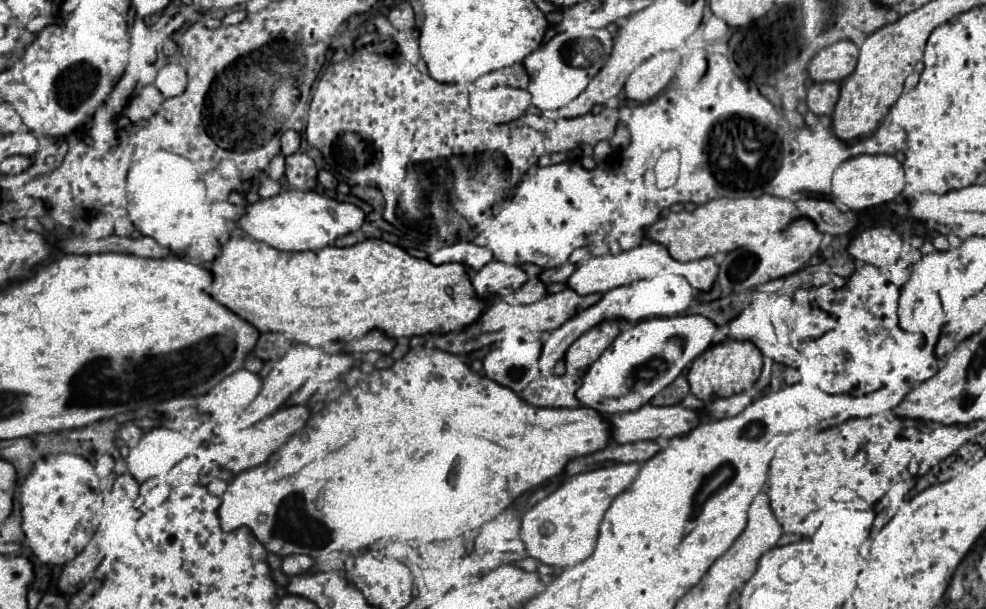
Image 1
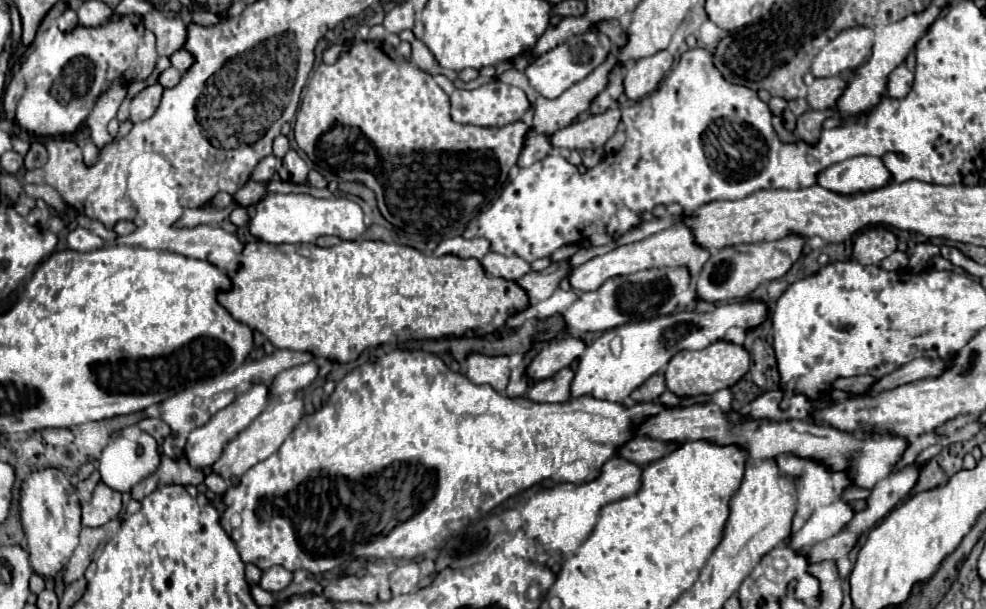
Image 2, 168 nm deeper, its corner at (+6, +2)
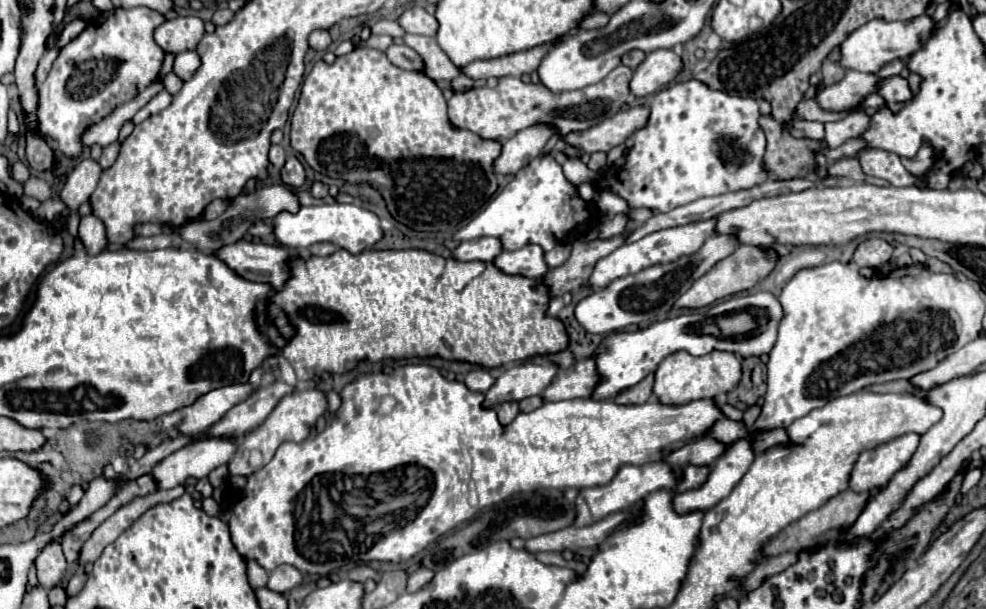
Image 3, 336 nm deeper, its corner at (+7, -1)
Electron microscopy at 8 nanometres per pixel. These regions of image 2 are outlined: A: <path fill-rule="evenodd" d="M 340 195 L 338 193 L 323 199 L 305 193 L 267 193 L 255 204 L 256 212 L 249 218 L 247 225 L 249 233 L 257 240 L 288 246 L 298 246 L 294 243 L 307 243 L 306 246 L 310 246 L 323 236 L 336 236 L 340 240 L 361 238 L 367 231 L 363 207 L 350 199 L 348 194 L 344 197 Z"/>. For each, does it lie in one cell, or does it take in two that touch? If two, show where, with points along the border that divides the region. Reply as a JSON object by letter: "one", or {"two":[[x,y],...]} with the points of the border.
{"A":"one"}

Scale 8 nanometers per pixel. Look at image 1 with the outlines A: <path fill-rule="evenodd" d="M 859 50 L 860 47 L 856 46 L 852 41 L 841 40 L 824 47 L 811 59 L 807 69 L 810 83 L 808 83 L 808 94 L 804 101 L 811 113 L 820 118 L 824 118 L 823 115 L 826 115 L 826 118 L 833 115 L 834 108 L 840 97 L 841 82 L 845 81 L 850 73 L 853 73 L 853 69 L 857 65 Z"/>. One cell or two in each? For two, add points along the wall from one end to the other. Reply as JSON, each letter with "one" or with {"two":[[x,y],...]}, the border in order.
{"A":{"two":[[810,82],[825,81],[840,82]]}}

